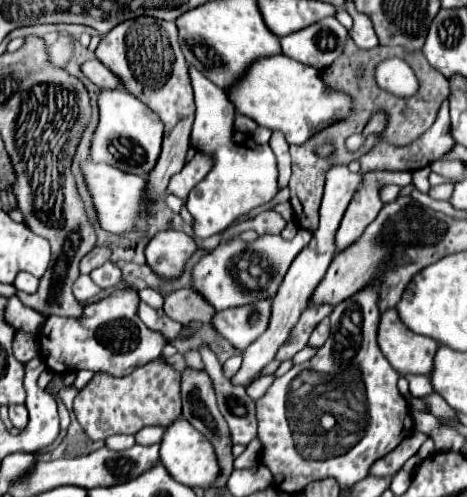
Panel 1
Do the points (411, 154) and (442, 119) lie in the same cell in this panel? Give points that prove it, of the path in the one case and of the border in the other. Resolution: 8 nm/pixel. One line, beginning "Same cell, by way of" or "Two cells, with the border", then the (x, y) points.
Same cell, by way of (431, 142)

